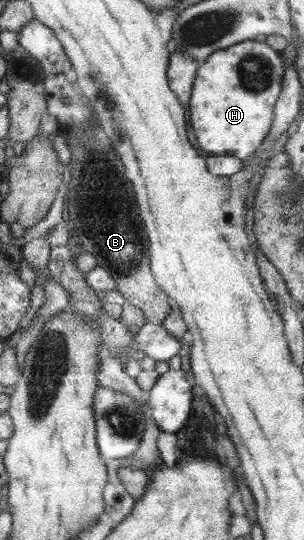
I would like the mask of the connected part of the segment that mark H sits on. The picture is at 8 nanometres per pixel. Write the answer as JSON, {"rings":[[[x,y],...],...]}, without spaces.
{"rings":[[[243,40],[231,47],[214,51],[199,65],[192,87],[192,104],[188,104],[189,124],[196,136],[194,142],[208,156],[234,156],[240,161],[251,158],[264,142],[275,118],[276,99],[283,90],[283,57],[270,46],[253,40]]]}

